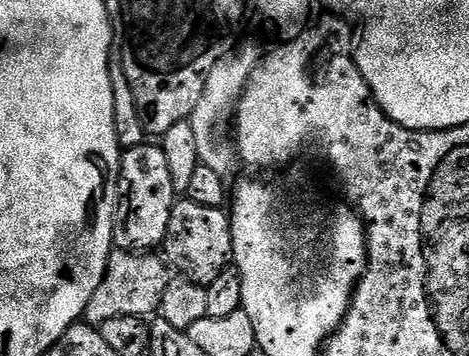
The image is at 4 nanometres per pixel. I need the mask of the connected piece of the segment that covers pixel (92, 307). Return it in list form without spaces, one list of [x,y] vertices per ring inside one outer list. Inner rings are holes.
[[[121,250],[111,252],[104,282],[100,282],[100,290],[92,294],[92,302],[86,307],[85,323],[101,326],[112,318],[153,317],[161,309],[164,290],[171,279],[171,269],[161,255]]]

